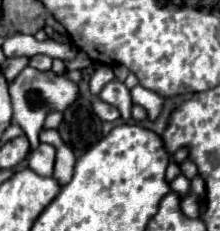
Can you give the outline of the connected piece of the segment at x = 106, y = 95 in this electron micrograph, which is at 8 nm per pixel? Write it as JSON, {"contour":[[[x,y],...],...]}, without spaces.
{"contour":[[[118,80],[108,82],[108,84],[102,88],[102,92],[98,94],[98,98],[100,98],[102,102],[106,102],[106,104],[116,106],[116,108],[122,112],[122,119],[124,121],[128,121],[132,117],[130,90],[128,90],[128,88],[126,88],[122,82],[118,82]]]}

